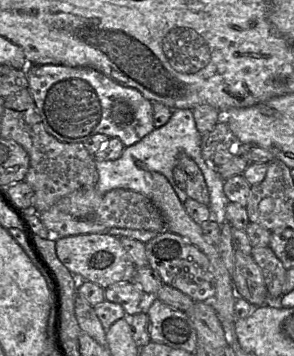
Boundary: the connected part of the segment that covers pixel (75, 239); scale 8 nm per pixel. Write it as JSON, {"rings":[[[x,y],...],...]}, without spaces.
{"rings":[[[108,233],[64,236],[55,245],[59,260],[78,281],[91,281],[103,289],[117,282],[133,281],[136,267],[117,236]]]}

